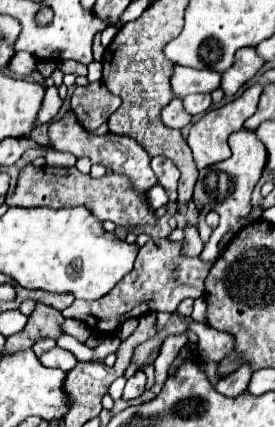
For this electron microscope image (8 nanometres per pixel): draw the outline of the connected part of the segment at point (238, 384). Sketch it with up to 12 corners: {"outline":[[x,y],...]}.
{"outline":[[239,367],[217,381],[213,389],[225,397],[237,397],[247,389],[251,367]]}

